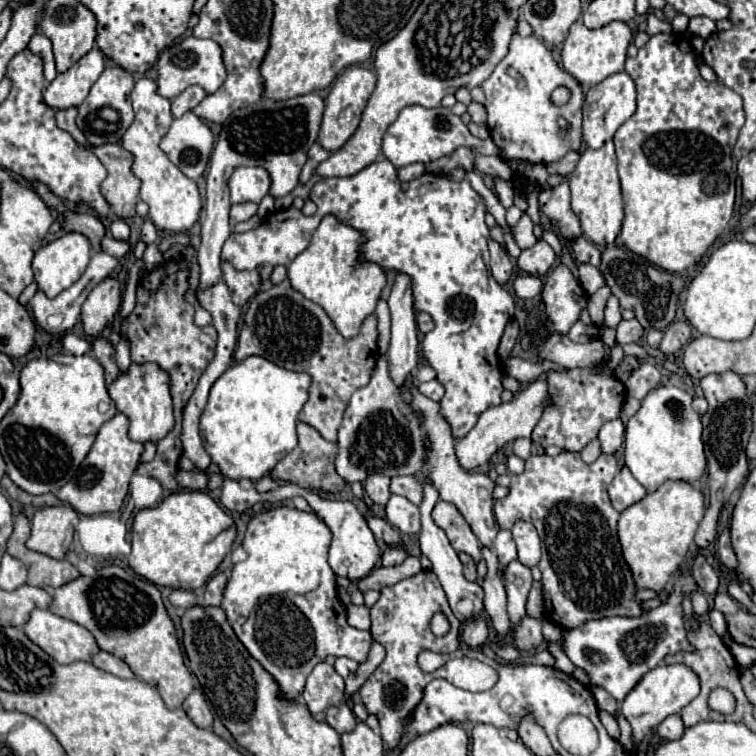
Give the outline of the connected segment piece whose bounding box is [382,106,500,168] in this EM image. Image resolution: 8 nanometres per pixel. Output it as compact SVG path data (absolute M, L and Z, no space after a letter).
M406 106L400 116L396 118L396 122L392 122L384 134L382 140L382 154L396 166L408 166L414 162L434 162L442 156L452 154L458 146L470 146L482 154L494 154L500 156L498 146L492 140L480 140L474 138L466 124L460 120L460 116L452 114L450 108L438 106L438 108L422 108L422 106Z

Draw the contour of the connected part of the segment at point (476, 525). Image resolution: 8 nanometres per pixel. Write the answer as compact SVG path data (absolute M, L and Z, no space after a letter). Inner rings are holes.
M380 356L370 382L352 394L342 426L338 430L338 454L336 454L338 476L344 482L352 484L352 482L364 482L366 476L376 472L384 476L426 472L434 480L440 498L444 502L454 504L458 512L464 516L464 520L470 524L476 538L484 546L492 548L492 542L498 534L494 520L492 480L486 474L466 472L462 470L462 466L458 466L458 460L454 458L454 438L450 434L450 424L440 414L440 402L422 396L416 388L412 388L412 392L414 400L412 404L406 404L388 374L386 356ZM414 410L426 418L422 424L418 424L418 420L414 418ZM424 438L430 438L432 442L430 450L426 450Z

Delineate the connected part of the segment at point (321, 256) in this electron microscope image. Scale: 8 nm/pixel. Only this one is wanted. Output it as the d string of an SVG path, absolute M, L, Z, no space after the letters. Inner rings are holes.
M326 216L312 236L310 246L288 266L288 280L292 288L322 306L334 328L344 338L354 338L364 318L374 314L376 302L380 300L380 292L386 284L386 274L378 264L358 260L358 248L362 242L364 238L358 230L338 222L334 216Z

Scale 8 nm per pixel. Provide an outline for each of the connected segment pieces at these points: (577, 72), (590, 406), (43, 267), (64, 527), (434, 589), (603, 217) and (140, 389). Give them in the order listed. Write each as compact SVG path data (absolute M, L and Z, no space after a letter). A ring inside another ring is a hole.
M582 20L574 22L570 28L568 38L562 46L562 66L568 74L572 74L580 84L594 86L600 84L604 78L608 78L614 72L624 70L626 60L626 48L632 40L632 32L624 22L610 22L608 26L590 30L582 24Z
M586 366L574 370L548 370L548 402L544 406L542 418L532 432L532 440L540 446L560 446L568 452L580 452L590 440L598 436L598 430L604 422L620 418L624 404L624 384L616 376L600 374L600 368Z
M70 232L42 246L32 260L32 270L34 270L34 280L38 284L38 290L42 290L48 298L56 298L62 290L70 288L84 274L88 262L90 262L90 242L84 234Z
M48 506L36 510L32 518L32 534L26 546L50 558L64 558L78 524L78 514L72 506Z
M422 570L416 576L404 578L394 586L382 588L380 600L370 608L372 614L372 638L382 642L386 648L384 662L374 670L374 674L360 688L360 696L370 714L378 718L380 734L386 748L400 746L400 740L406 730L406 720L412 716L414 708L422 700L422 690L432 680L432 674L426 674L418 668L418 654L428 648L434 652L450 654L460 648L460 626L462 622L452 614L448 598L432 570ZM436 612L444 612L452 624L450 632L442 638L434 636L430 630L430 618Z
M608 140L598 150L588 148L582 154L576 170L570 176L570 190L572 190L572 210L580 220L582 234L596 246L612 244L620 232L620 224L624 218L624 202L620 192L620 178L616 170L616 154L612 140Z
M132 364L126 374L120 374L110 386L110 398L114 400L118 412L126 414L130 420L128 436L140 444L158 442L174 428L172 398L168 390L168 374L156 364Z

